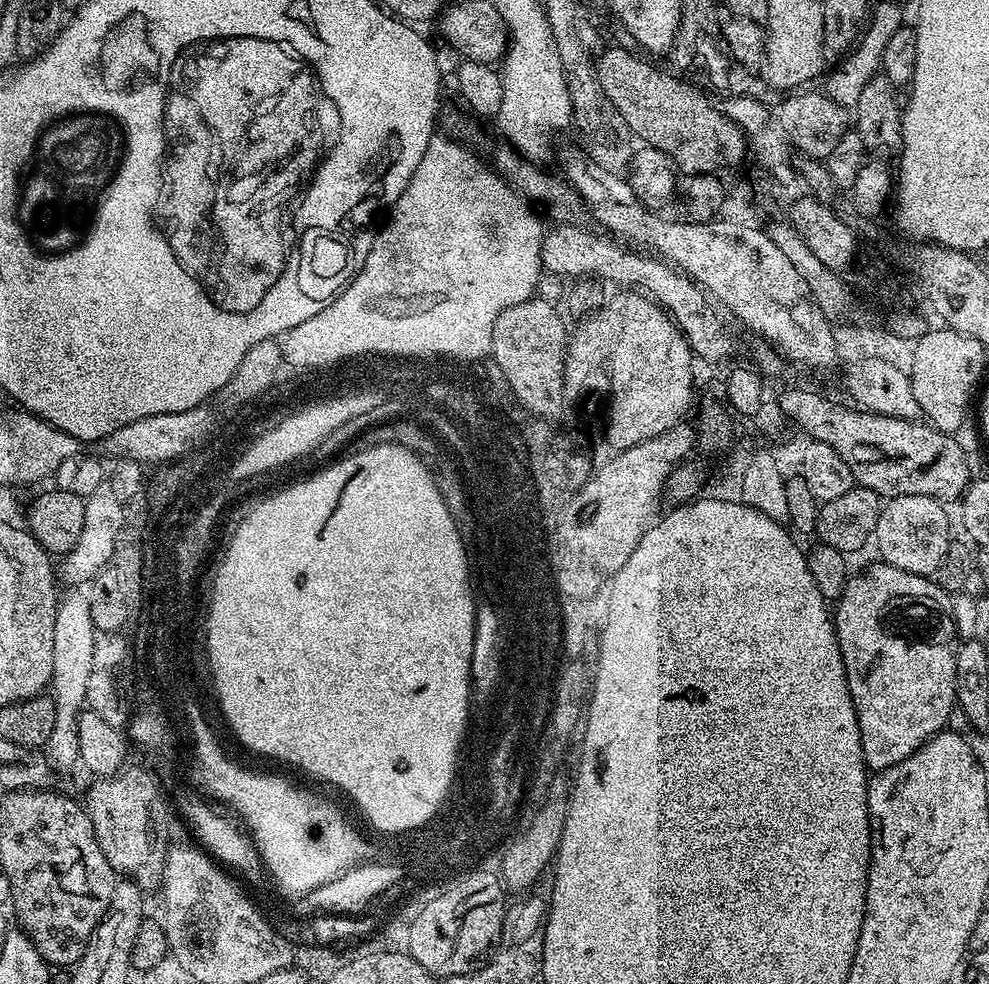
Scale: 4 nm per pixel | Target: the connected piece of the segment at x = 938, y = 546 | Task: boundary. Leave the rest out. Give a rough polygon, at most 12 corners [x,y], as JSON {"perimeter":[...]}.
{"perimeter":[[891,497],[874,533],[879,559],[935,577],[948,552],[937,497]]}

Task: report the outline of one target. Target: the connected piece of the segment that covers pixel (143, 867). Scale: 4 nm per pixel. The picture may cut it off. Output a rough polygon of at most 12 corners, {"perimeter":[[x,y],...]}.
{"perimeter":[[150,774],[91,781],[106,862],[145,890],[168,860],[169,807]]}

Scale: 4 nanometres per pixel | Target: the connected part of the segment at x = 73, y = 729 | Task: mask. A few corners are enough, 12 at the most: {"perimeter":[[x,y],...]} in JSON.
{"perimeter":[[82,591],[56,605],[53,769],[77,767],[98,633]]}

